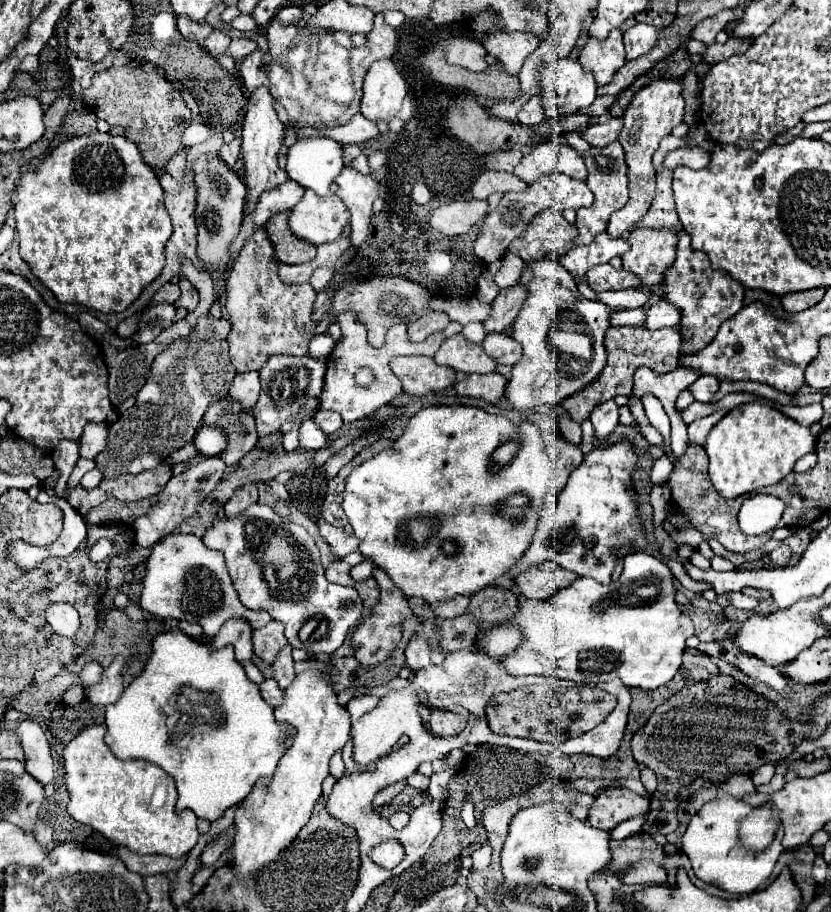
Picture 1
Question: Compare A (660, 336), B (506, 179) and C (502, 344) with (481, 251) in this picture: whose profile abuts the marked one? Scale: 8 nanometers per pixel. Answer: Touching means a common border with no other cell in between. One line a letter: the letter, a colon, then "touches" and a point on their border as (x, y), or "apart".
A: apart
B: touches (515, 190)
C: apart

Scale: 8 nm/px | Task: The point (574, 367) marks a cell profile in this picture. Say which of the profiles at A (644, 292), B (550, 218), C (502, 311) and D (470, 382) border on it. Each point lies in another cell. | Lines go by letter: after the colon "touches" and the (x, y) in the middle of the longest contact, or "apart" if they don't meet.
A: touches (607, 304)
B: touches (535, 261)
C: touches (520, 307)
D: touches (505, 388)

